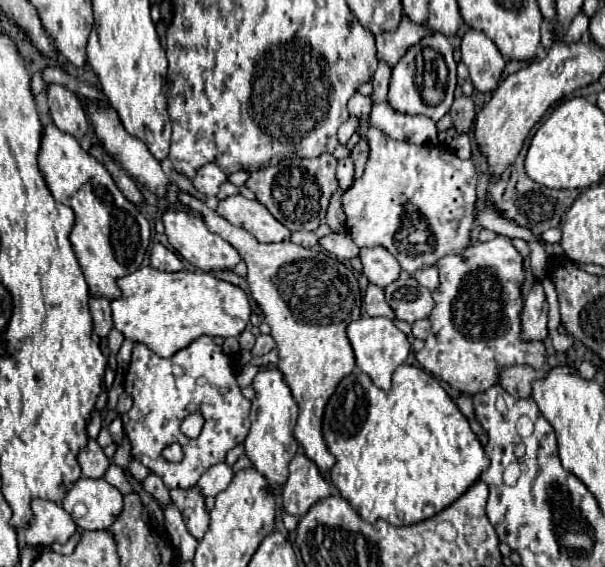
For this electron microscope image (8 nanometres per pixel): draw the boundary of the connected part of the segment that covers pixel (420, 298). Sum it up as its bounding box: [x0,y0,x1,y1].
[385,278,433,324]

